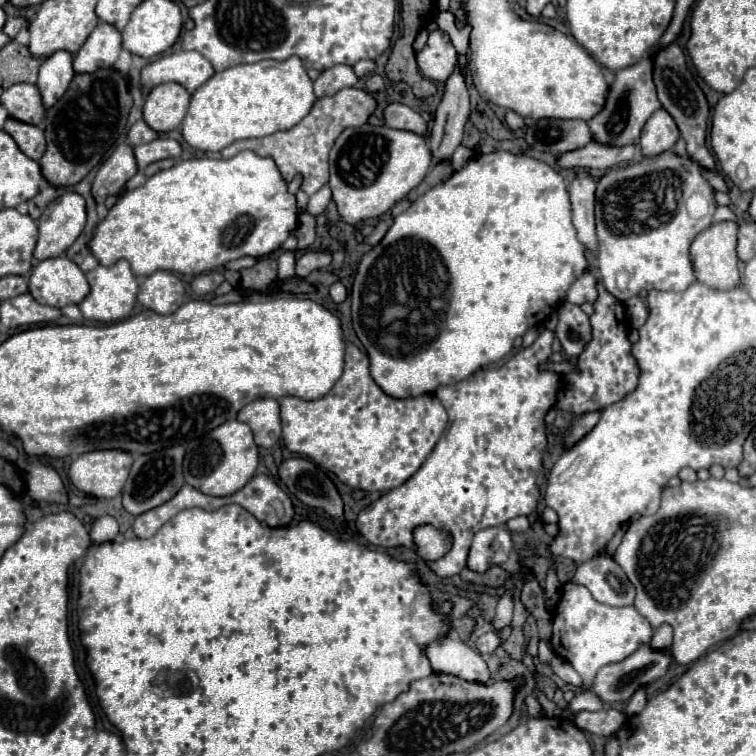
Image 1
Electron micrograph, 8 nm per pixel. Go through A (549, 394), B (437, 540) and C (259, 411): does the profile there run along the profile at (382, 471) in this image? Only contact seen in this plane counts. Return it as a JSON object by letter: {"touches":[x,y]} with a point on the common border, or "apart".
{"A":{"touches":[430,451]},"B":"apart","C":{"touches":[280,420]}}

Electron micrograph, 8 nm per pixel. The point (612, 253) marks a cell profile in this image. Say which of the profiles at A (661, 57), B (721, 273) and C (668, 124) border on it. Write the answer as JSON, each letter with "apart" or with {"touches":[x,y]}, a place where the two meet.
{"A":{"touches":[693,159]},"B":{"touches":[689,250]},"C":{"touches":[657,154]}}

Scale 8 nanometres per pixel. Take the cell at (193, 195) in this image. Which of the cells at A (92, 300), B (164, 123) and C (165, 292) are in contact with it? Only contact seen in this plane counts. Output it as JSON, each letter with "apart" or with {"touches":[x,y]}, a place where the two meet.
{"A":{"touches":[119,260]},"B":"apart","C":{"touches":[158,270]}}

